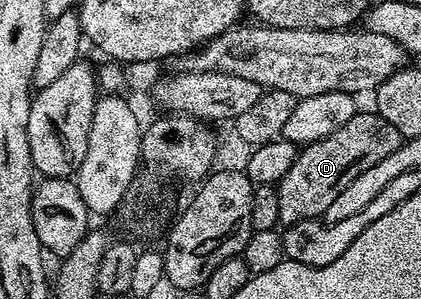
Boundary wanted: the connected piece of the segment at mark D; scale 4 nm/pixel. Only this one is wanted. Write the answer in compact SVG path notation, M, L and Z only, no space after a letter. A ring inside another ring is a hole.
M358 111L350 123L338 127L334 135L326 135L326 139L318 139L314 143L303 146L294 159L294 167L286 171L286 175L278 186L278 215L280 225L287 227L299 221L315 221L323 218L326 207L334 203L336 196L352 182L362 171L374 167L386 155L398 151L402 138L398 127L393 127L382 119L375 111Z

